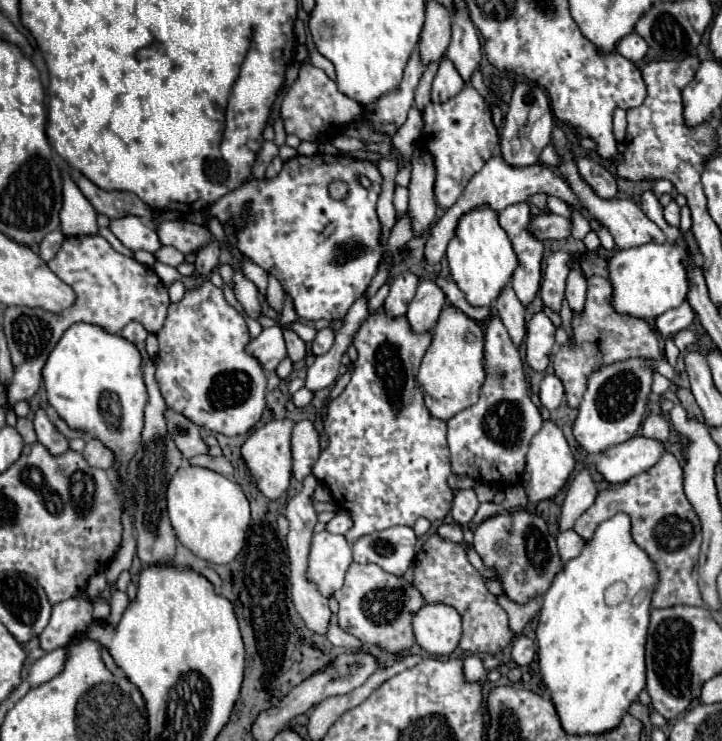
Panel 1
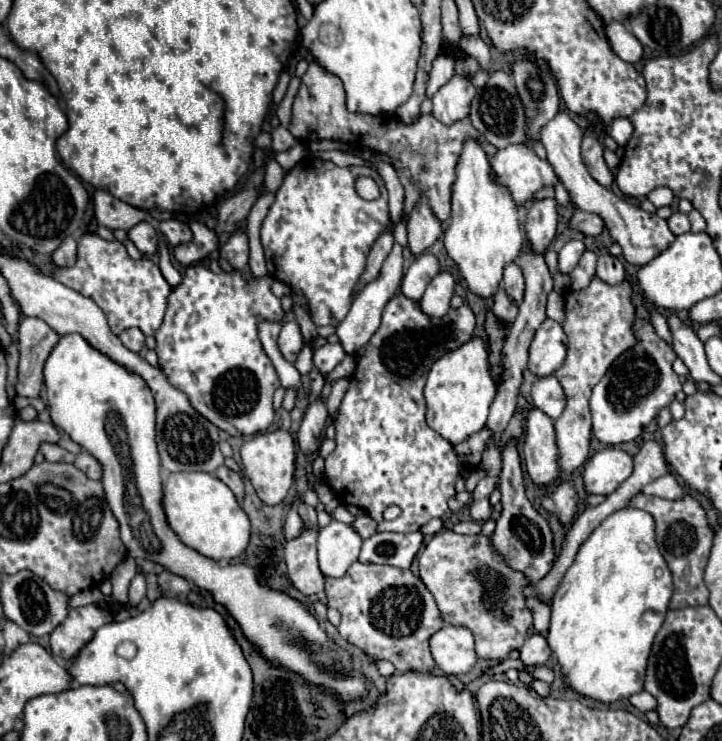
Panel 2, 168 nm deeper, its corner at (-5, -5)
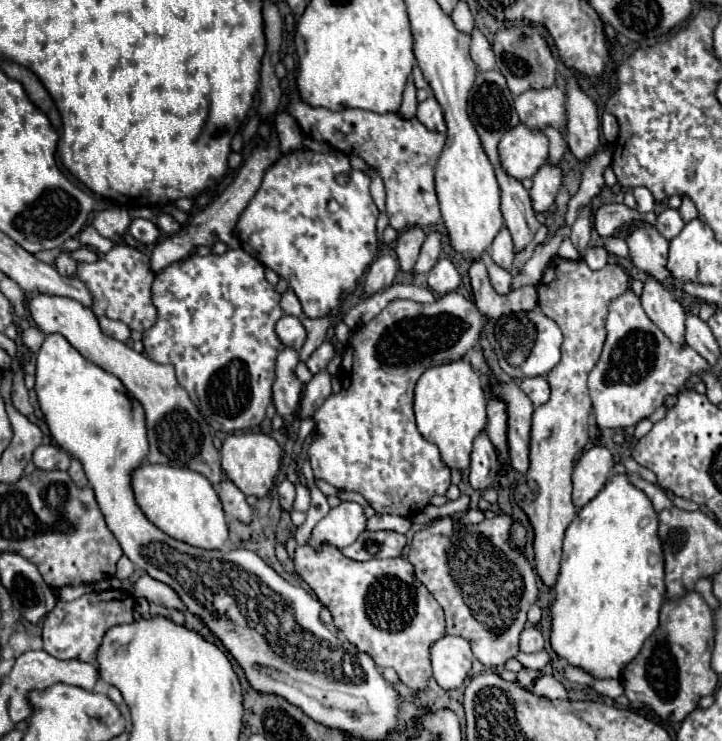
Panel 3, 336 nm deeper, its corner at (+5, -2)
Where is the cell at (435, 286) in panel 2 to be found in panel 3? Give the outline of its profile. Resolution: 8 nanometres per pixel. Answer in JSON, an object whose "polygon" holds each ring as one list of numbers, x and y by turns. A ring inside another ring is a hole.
{"polygon":[[443,257,435,263,435,267,429,271,429,279,427,279,429,287,439,293,439,295,445,295,445,293,451,293,455,291,459,285,461,285,461,277,459,277,459,271,455,269,455,265,451,263,451,259]]}

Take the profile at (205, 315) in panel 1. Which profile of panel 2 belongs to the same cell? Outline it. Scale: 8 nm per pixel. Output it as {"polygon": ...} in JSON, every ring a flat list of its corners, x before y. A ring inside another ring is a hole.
{"polygon":[[189,266,183,276,183,284,179,288,173,288,165,320,155,334,155,352,159,356,159,366,167,376,169,384,185,392,191,406,211,424,219,426,221,416,243,436,265,432,275,416,271,398,275,388,279,386,279,378,271,360,265,356,257,336,259,320,281,320,285,314,281,308,281,300,271,292,271,282,273,280,269,276,245,282,239,272,213,274,205,266]]}

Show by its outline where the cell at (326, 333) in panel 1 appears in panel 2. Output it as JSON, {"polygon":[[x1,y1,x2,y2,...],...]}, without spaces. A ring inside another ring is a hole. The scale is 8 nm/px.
{"polygon":[[327,342,321,348,315,348,315,352,313,352,313,362,321,374,331,372,343,358,345,358,345,352,343,352,341,344,329,344]]}

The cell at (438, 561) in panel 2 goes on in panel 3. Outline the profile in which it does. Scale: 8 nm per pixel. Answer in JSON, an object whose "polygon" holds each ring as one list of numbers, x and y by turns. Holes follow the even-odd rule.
{"polygon":[[503,513,477,525,465,525,459,515,451,515,417,531,409,549,415,577,445,609,447,633,467,639,475,657,499,669,503,679,513,677,505,663,519,653,519,633,539,593,537,575,525,551,511,545,511,525,513,519]]}

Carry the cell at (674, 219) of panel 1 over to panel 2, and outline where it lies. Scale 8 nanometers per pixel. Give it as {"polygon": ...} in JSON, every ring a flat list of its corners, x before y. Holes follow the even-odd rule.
{"polygon":[[673,212,671,218,667,220,667,224,669,224,669,228,671,228,671,232,673,232,675,236,689,232,689,218,687,218,687,214,683,214,683,212]]}

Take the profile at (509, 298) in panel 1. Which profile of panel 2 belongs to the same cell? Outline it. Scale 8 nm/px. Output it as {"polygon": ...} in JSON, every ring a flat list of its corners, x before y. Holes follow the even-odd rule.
{"polygon":[[515,262,509,264,509,266,505,266,503,288,505,288,507,296,513,298,515,304,521,304,521,300,523,300,523,292,525,292,525,280,523,280,523,272,521,272,521,268,519,268]]}

